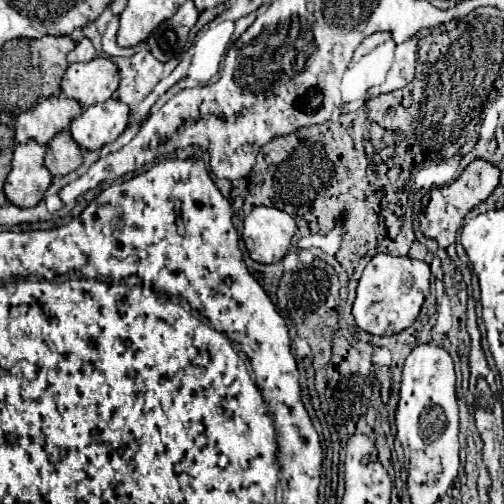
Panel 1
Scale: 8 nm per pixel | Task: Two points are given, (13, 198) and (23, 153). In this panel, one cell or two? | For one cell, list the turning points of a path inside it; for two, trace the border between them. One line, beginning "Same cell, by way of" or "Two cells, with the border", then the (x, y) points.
Same cell, by way of (18, 176)

